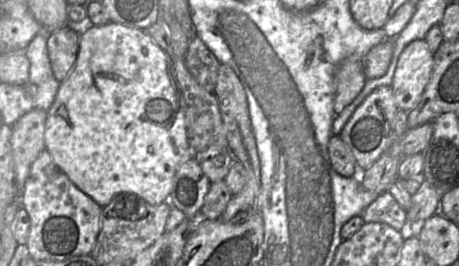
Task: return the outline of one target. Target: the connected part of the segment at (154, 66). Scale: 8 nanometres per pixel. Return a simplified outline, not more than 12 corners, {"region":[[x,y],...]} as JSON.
{"region":[[80,32],[45,147],[100,207],[169,200],[192,156],[172,59]]}

